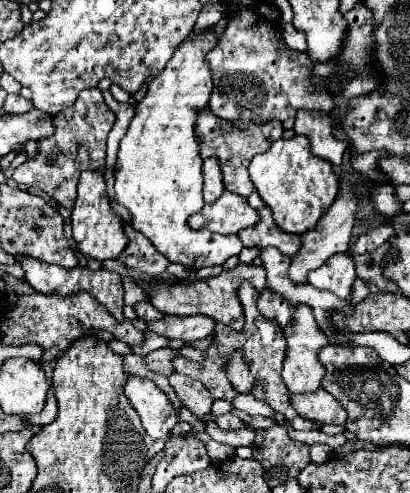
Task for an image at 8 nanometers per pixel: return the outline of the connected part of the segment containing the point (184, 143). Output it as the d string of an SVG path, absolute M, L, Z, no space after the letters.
M194 34L192 40L184 40L178 46L166 68L152 78L146 96L136 106L126 136L120 140L114 170L114 198L130 210L132 228L144 234L170 262L182 264L192 272L206 266L222 266L230 256L238 256L244 248L238 236L196 232L188 226L188 216L200 212L205 205L202 160L198 156L194 128L196 112L208 106L212 94L210 68L204 56L216 44L218 36L214 34Z

